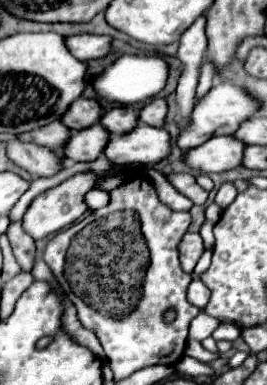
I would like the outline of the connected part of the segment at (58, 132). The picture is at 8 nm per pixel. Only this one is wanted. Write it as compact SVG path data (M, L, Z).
M50 122L44 128L36 128L32 132L18 134L18 140L48 146L52 152L56 152L56 156L62 156L60 150L62 150L64 142L68 140L68 136L70 136L70 130L66 130L60 122Z

